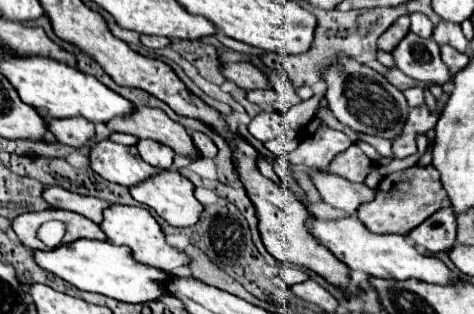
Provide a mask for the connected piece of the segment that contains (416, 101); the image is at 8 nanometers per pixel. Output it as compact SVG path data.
M411 87L411 89L405 89L403 93L407 97L409 107L419 107L425 103L425 91L421 87Z

